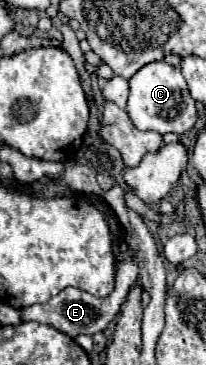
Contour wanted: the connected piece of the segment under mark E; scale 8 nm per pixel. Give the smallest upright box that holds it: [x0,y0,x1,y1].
[20,253,138,337]

